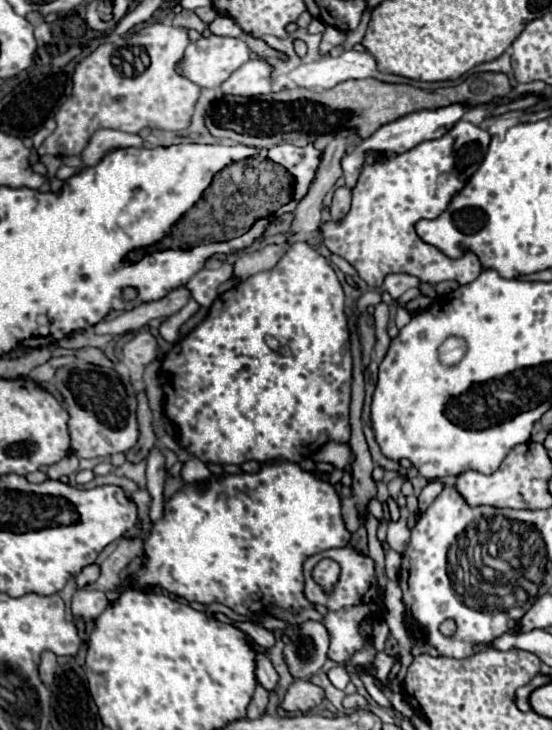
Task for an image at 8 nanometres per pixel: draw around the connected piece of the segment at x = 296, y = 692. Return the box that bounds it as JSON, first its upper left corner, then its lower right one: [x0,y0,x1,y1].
[283,680,325,712]

